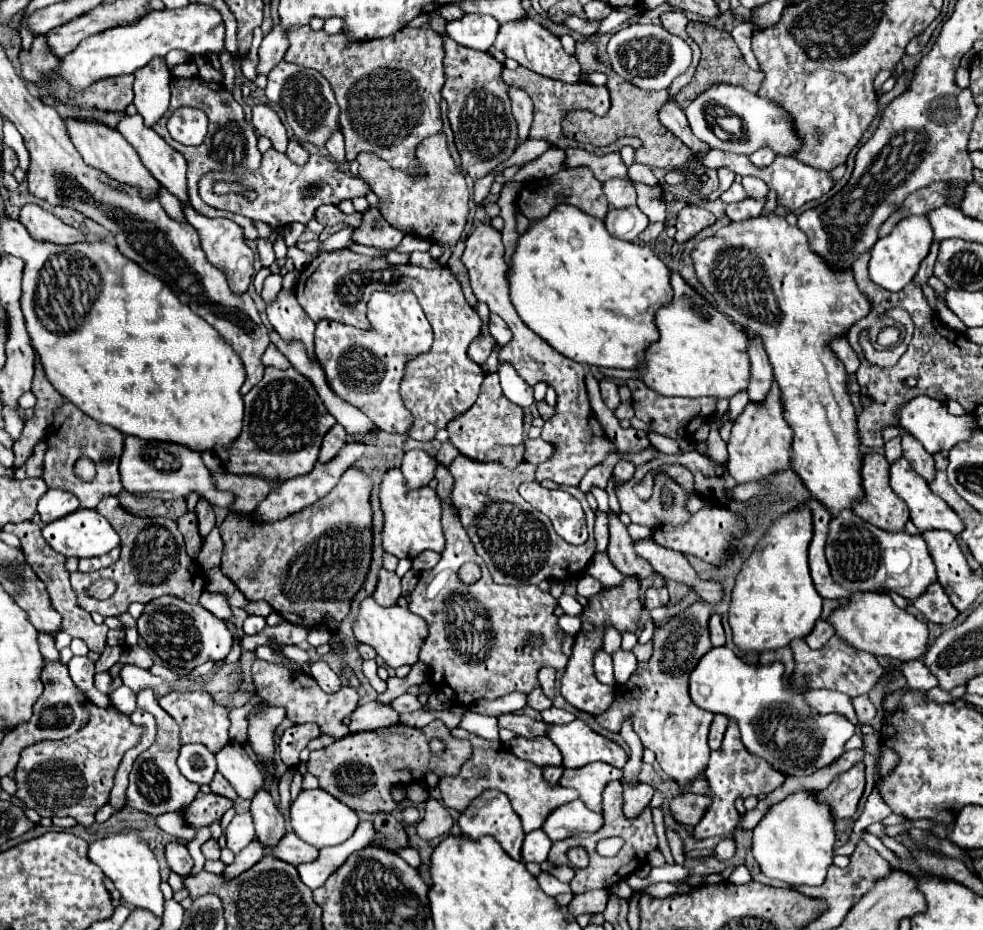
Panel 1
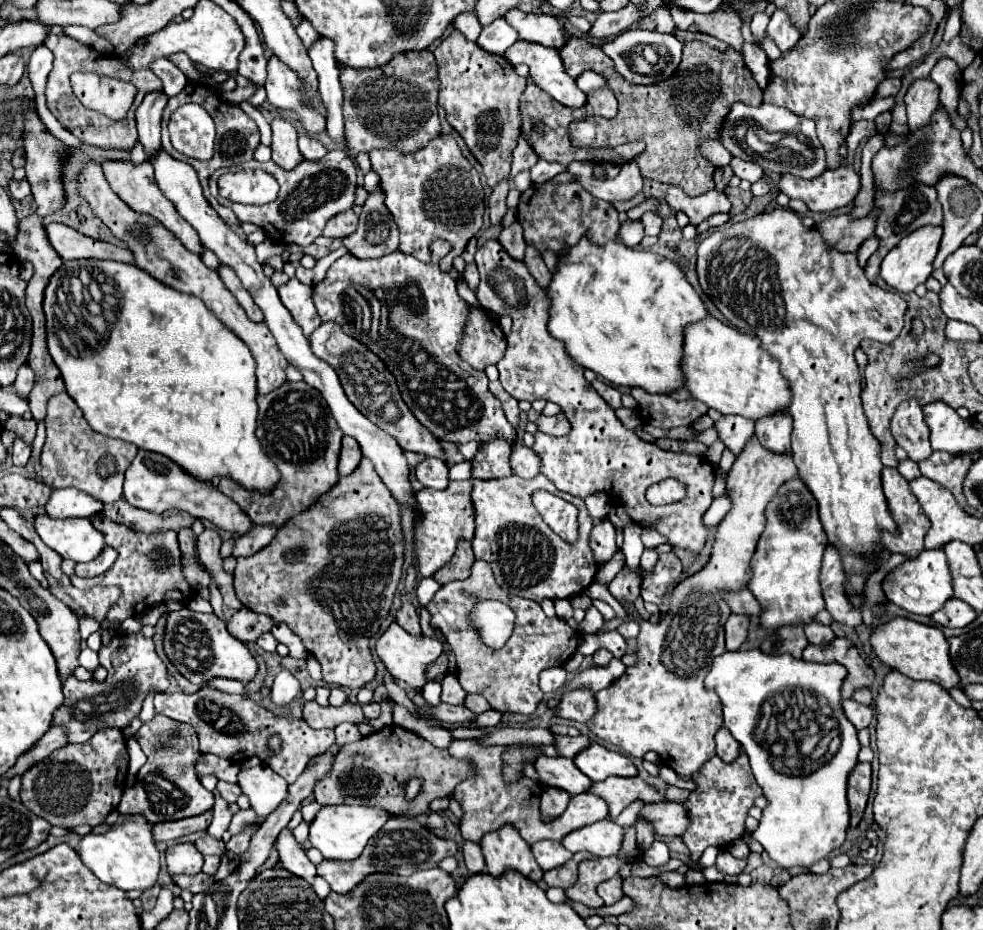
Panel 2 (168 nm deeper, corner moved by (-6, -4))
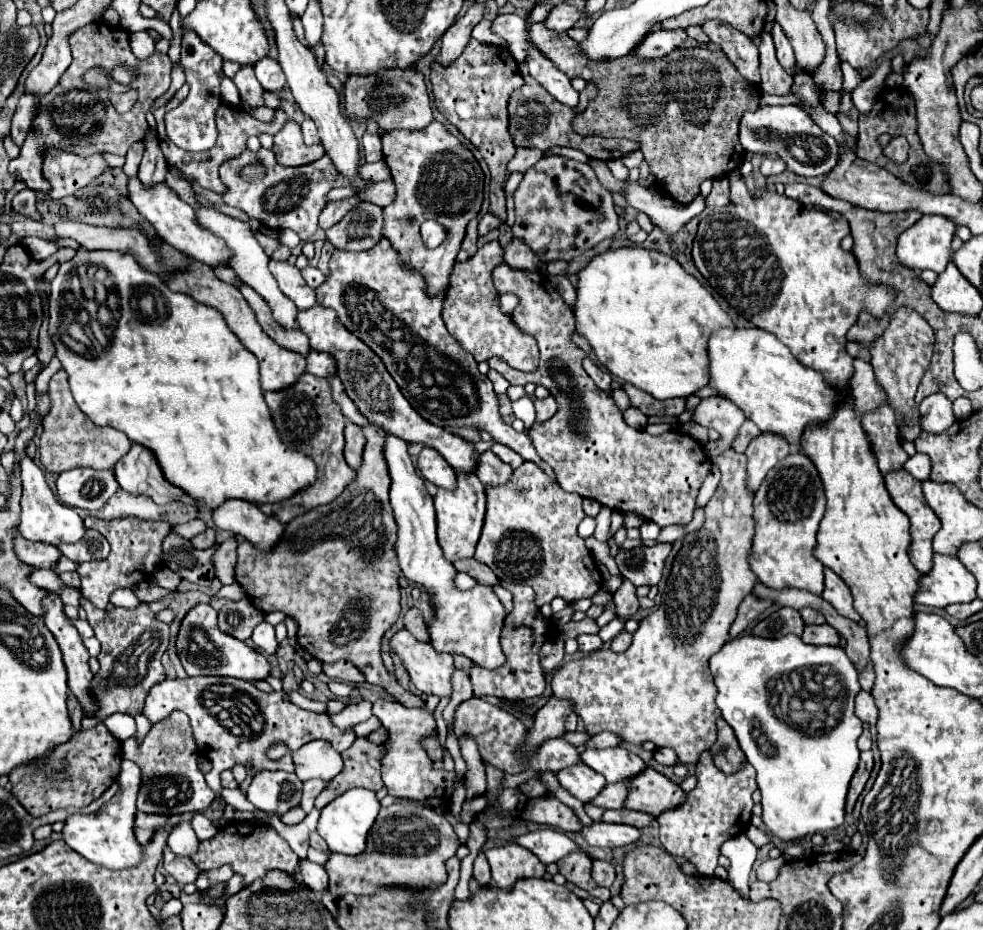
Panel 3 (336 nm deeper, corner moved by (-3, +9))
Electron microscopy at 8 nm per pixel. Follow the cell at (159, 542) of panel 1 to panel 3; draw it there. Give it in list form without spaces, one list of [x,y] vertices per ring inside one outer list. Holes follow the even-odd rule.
[[[88,516],[84,520],[84,526],[98,530],[112,546],[110,556],[106,560],[85,562],[78,565],[78,574],[82,578],[80,592],[84,598],[88,598],[98,608],[108,606],[108,598],[116,588],[132,588],[134,584],[142,582],[144,578],[150,578],[150,574],[162,562],[162,558],[160,558],[162,540],[170,532],[168,522],[138,520],[138,518],[116,518],[116,520],[106,522],[106,520],[98,520],[98,518]]]

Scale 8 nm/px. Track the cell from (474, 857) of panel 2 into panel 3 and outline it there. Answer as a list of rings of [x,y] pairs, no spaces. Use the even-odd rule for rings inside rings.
[[[476,856],[474,878],[476,878],[478,886],[492,886],[492,876],[490,876],[490,866],[488,866],[486,856]]]

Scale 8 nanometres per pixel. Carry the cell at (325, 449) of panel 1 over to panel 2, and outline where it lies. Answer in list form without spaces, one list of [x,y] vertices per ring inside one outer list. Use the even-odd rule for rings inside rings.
[[[343,437],[339,453],[339,475],[349,475],[361,461],[361,449],[353,437]]]

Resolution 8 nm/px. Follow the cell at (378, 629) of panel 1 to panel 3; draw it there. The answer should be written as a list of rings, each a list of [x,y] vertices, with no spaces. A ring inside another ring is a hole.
[[[400,630],[390,644],[422,694],[452,696],[454,660],[450,654],[438,654],[430,642],[418,642],[408,630]]]

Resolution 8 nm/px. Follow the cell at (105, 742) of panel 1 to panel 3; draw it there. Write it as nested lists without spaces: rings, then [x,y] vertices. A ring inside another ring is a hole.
[[[100,722],[88,730],[78,730],[72,742],[62,744],[44,766],[20,766],[10,774],[12,794],[32,816],[44,816],[58,808],[84,808],[116,780],[122,762],[122,744]]]

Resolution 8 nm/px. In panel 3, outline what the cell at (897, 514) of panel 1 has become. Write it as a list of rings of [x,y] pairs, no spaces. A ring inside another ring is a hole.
[[[898,470],[892,474],[884,476],[886,482],[886,490],[892,496],[894,504],[910,518],[910,536],[912,536],[912,544],[910,544],[910,560],[912,564],[922,572],[928,574],[928,570],[932,570],[932,558],[934,558],[934,550],[932,550],[932,538],[936,534],[936,530],[940,530],[940,520],[936,518],[936,514],[932,512],[932,508],[924,502],[924,494],[922,494],[922,484],[916,482],[906,470]]]

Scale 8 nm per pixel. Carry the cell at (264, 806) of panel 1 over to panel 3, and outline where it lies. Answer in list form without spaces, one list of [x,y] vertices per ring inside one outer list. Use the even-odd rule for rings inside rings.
[[[304,860],[302,862],[302,880],[304,886],[310,888],[312,892],[324,892],[328,888],[328,874],[322,866]]]

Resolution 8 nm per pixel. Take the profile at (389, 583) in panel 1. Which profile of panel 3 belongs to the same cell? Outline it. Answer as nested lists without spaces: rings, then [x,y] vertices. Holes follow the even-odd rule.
[[[410,608],[404,616],[404,624],[406,624],[406,630],[412,632],[412,636],[420,642],[428,642],[428,630],[426,630],[426,624],[422,620],[422,614],[418,608]]]

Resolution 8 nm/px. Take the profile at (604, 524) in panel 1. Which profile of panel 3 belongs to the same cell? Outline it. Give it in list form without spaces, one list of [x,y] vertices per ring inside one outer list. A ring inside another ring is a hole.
[[[590,538],[590,540],[586,540],[586,546],[592,550],[594,558],[608,568],[608,572],[612,576],[622,576],[620,570],[618,570],[618,566],[616,566],[616,562],[614,562],[614,558],[610,556],[610,548],[608,548],[606,542],[598,542],[596,538]]]

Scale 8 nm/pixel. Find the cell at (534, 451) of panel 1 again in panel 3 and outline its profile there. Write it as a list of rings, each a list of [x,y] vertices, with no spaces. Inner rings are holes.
[[[494,444],[492,446],[492,452],[496,452],[496,456],[502,460],[502,462],[506,462],[506,464],[510,464],[512,468],[518,468],[518,466],[522,466],[522,458],[516,454],[516,452],[512,452],[512,450],[508,450],[508,446],[504,446],[504,444]]]

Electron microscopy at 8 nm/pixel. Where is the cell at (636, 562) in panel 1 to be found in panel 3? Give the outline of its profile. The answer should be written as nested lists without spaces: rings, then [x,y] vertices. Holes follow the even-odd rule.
[[[628,580],[622,582],[620,590],[614,594],[614,612],[618,618],[634,616],[638,610],[638,598],[636,598],[636,586],[632,586]]]

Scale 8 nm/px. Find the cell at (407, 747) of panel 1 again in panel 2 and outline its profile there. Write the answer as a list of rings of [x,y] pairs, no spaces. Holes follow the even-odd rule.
[[[387,725],[367,737],[361,737],[355,743],[343,745],[339,749],[339,755],[335,755],[331,771],[319,779],[319,783],[315,783],[315,799],[319,801],[319,805],[369,805],[369,807],[379,807],[383,811],[389,811],[391,815],[399,815],[399,817],[417,817],[429,811],[429,803],[435,797],[447,797],[453,793],[453,789],[465,781],[471,779],[471,775],[475,773],[475,767],[471,767],[471,763],[467,763],[467,759],[455,759],[449,755],[449,751],[445,749],[437,749],[435,745],[431,745],[429,741],[425,741],[423,737],[415,735],[413,731],[407,731],[403,727],[397,725]],[[419,777],[421,783],[421,791],[413,801],[405,799],[405,785],[409,779]]]

